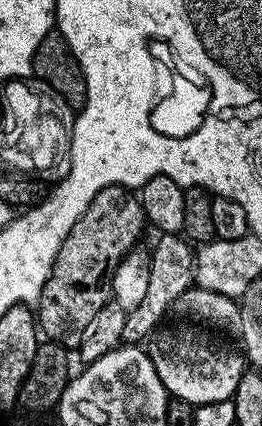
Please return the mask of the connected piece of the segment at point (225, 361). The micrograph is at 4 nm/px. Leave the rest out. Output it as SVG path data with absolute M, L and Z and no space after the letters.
M168 331L159 335L151 340L150 354L169 396L193 405L231 399L246 370L245 356L239 350L231 351L220 343L212 343L211 337L200 331Z

